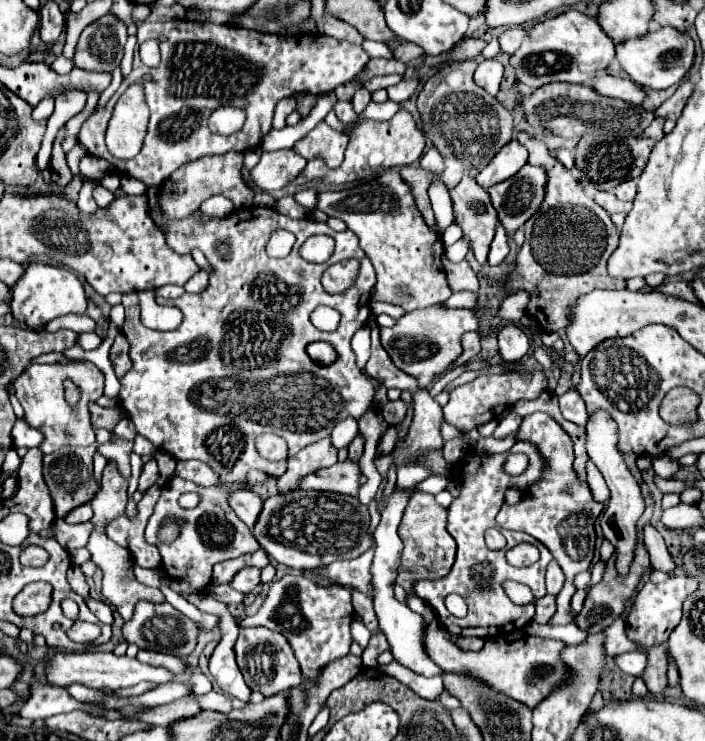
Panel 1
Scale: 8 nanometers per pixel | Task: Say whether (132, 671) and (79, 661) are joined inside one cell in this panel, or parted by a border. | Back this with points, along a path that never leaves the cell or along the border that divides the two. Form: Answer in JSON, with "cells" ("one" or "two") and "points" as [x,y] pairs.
{"cells":"one","points":[[106,667]]}

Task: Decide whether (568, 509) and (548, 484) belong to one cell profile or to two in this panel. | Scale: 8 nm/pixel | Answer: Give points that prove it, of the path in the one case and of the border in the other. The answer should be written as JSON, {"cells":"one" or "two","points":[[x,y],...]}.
{"cells":"one","points":[[561,499]]}

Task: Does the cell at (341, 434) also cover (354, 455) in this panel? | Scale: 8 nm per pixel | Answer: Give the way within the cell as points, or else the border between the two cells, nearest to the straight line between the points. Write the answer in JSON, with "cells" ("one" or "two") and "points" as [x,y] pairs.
{"cells":"two","points":[[348,448],[348,446],[356,439],[356,436],[360,434]]}

